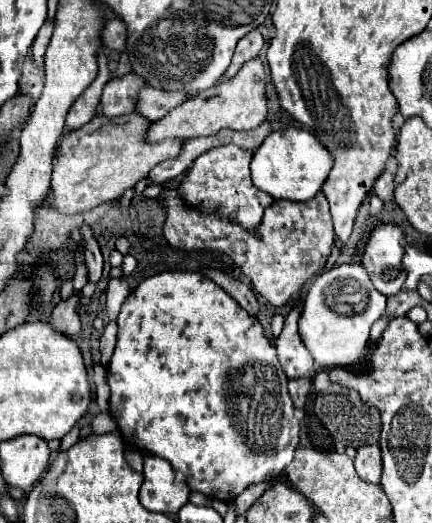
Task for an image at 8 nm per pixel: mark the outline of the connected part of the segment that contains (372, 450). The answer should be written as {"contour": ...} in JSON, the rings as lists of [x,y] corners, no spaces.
{"contour":[[[363,445],[357,449],[355,457],[355,469],[359,477],[365,483],[379,485],[381,483],[381,471],[383,471],[383,461],[381,461],[381,447],[375,445]]]}

